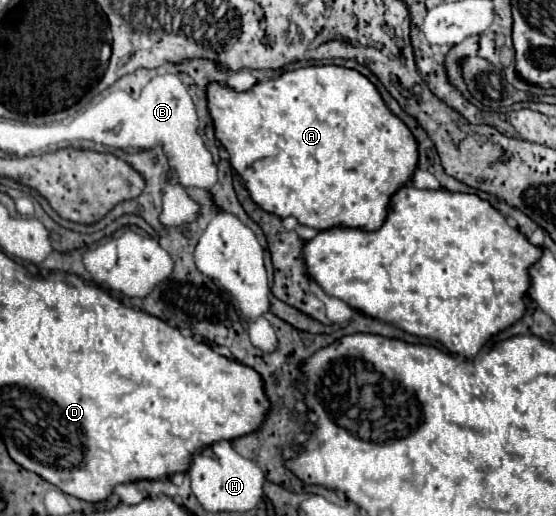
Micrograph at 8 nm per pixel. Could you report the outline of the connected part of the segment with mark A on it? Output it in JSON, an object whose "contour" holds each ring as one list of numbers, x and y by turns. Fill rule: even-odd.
{"contour":[[313,65,313,67,301,67,295,71,285,71,275,79,267,79,267,81,257,81,251,89,247,91,235,91,227,85,221,83,207,83,207,109,209,115,213,119,213,127,215,127,215,139,221,143,221,147,229,153,229,163,231,167,237,171,239,179,245,183,251,199,267,213,273,213,277,217,289,217,293,215,299,223,313,227,317,231,323,229,331,229,331,227,359,227,359,229,367,229,373,231,377,227,381,227,385,223,387,217,387,201,389,197,405,183,409,183,415,167,417,167,417,141,411,135,411,131,407,129,407,125,395,117,383,103,379,91,375,89,375,85,361,75,355,69,347,69,347,67,337,67,337,65]]}

